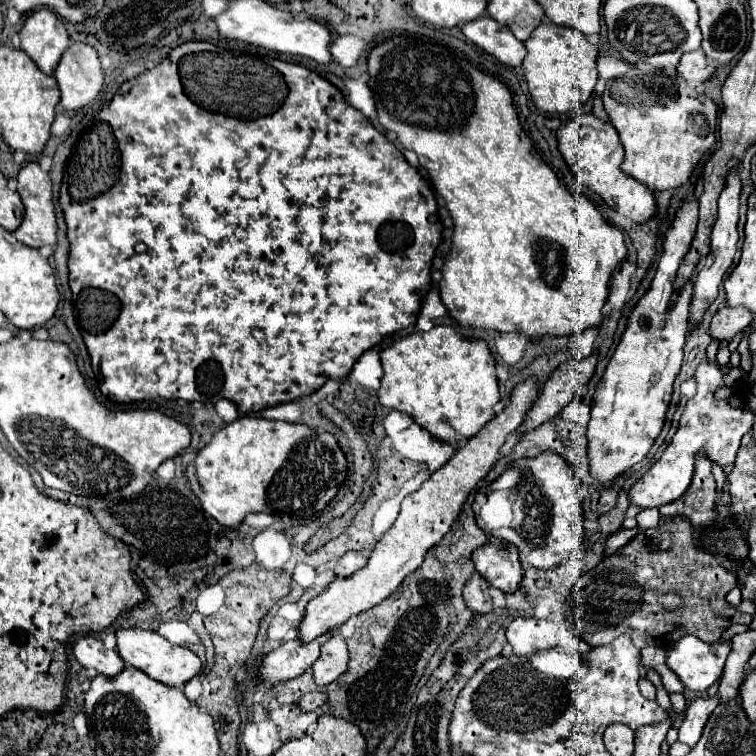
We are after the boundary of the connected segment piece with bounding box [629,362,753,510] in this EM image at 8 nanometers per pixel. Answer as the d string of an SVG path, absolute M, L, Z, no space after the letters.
M701 362L699 368L695 370L695 378L697 378L697 396L687 402L673 440L667 444L663 456L629 490L629 502L637 506L639 510L659 508L663 504L669 504L681 498L681 494L685 494L691 484L695 454L701 448L707 448L707 458L713 462L719 462L721 466L735 462L735 454L739 450L741 438L753 426L753 412L747 406L747 400L749 400L747 388L741 386L733 392L729 400L715 402L713 394L717 388L723 386L719 368L713 364Z

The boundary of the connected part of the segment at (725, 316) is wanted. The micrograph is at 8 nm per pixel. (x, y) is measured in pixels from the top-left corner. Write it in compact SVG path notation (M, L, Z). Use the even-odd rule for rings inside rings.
M725 306L715 312L711 326L709 326L709 336L719 342L729 342L741 330L745 330L749 326L751 318L753 318L753 314L747 308L737 308L737 312L735 312L729 306Z

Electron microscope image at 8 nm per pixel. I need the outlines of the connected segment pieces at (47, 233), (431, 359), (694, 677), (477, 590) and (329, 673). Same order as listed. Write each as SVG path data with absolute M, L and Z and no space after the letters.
M29 162L19 170L17 176L17 192L23 200L25 206L25 216L21 226L13 232L15 238L31 248L39 248L39 246L53 246L55 244L55 234L57 234L57 224L55 224L55 206L53 206L53 192L51 192L51 178L47 172L43 172L39 168L37 162Z
M435 326L429 332L415 332L405 338L399 338L391 346L379 352L383 364L383 378L379 388L379 400L387 408L395 408L413 416L425 430L435 438L449 444L463 438L475 436L493 416L493 406L501 400L499 382L495 376L495 358L489 352L485 340L469 340L455 332L451 326Z
M683 636L667 646L667 666L693 692L707 690L723 672L729 656L729 640L707 644L697 636Z
M477 572L465 582L463 598L473 612L483 614L483 612L493 610L491 596L489 596L489 584L485 584L485 580L481 580L481 576L477 576Z
M333 632L325 644L321 644L321 656L313 664L313 678L319 686L337 680L349 662L347 642L339 632Z

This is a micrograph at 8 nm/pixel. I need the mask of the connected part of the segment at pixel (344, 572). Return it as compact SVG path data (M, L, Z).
M347 552L345 556L339 558L339 562L337 562L337 566L335 566L335 574L337 574L339 578L351 576L351 574L357 572L361 566L365 566L365 560L367 560L367 558L363 558L363 556L357 554L357 552Z

